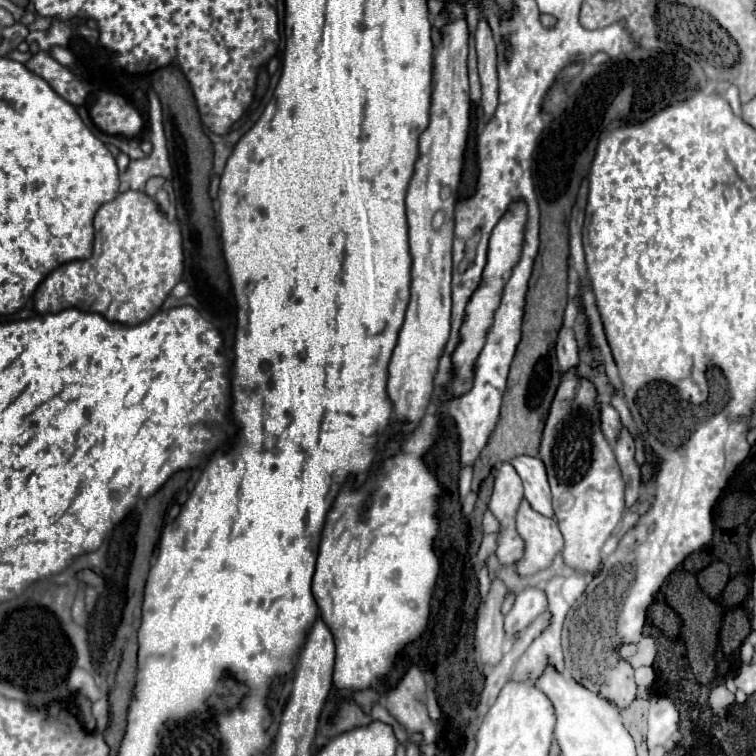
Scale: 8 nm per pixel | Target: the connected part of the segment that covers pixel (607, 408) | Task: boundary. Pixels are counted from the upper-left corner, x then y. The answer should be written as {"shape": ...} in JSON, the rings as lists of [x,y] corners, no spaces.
{"shape":[[[597,402],[597,410],[599,410],[599,422],[601,422],[601,430],[603,430],[605,438],[609,442],[615,442],[615,438],[619,434],[619,426],[621,426],[617,410],[605,402]]]}

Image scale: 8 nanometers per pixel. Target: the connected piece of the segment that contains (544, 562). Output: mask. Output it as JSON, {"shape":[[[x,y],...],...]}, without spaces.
{"shape":[[[525,498],[517,512],[517,532],[525,540],[525,556],[517,564],[521,576],[547,568],[563,548],[563,534],[555,518],[539,514]]]}

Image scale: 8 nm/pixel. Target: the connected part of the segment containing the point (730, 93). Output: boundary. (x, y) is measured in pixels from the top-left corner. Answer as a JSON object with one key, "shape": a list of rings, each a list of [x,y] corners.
{"shape":[[[729,86],[729,88],[727,88],[727,92],[725,92],[725,100],[729,102],[729,106],[733,108],[733,112],[735,112],[737,116],[743,114],[743,112],[741,112],[741,104],[739,104],[739,94],[737,94],[735,86]]]}

